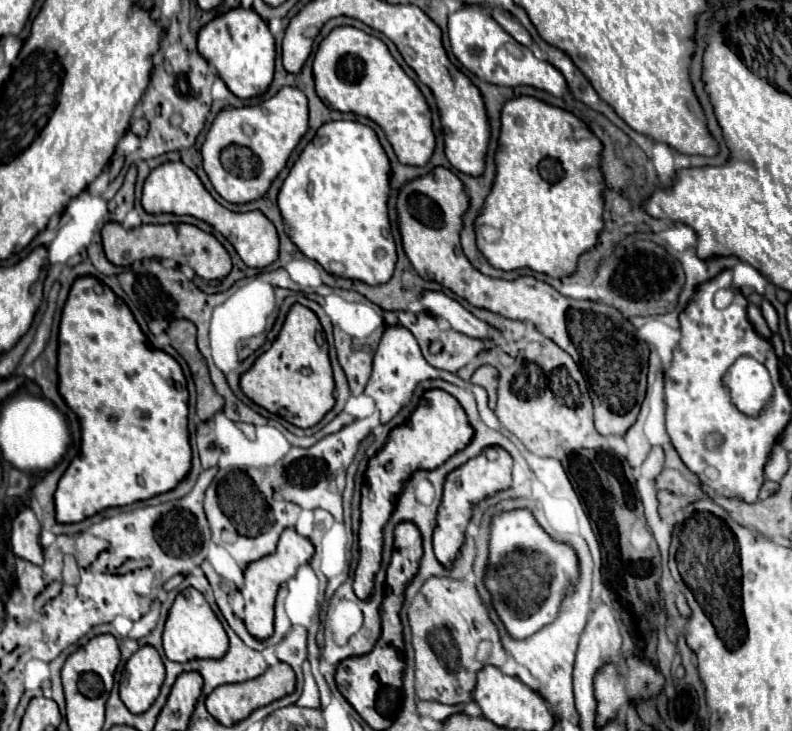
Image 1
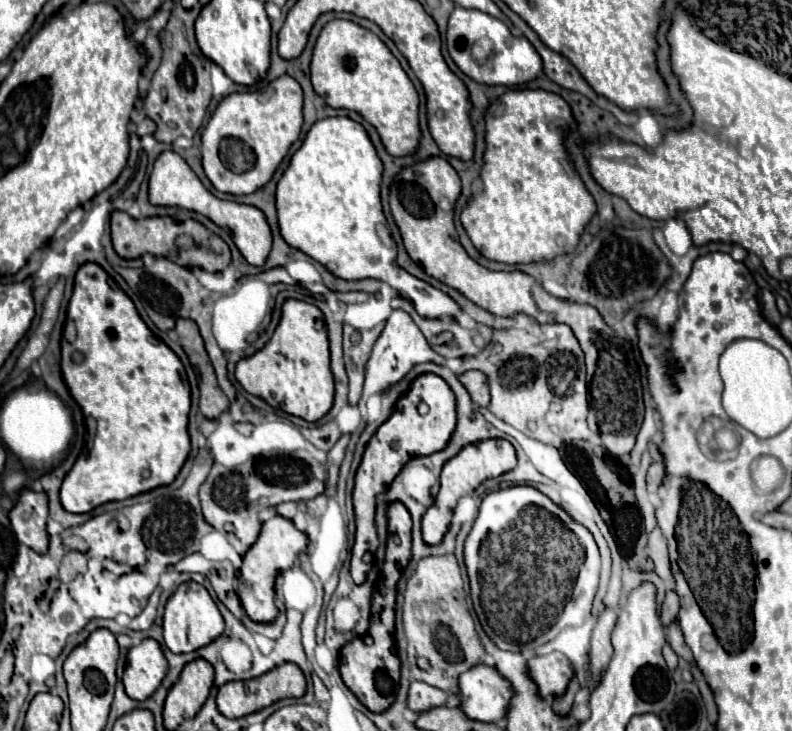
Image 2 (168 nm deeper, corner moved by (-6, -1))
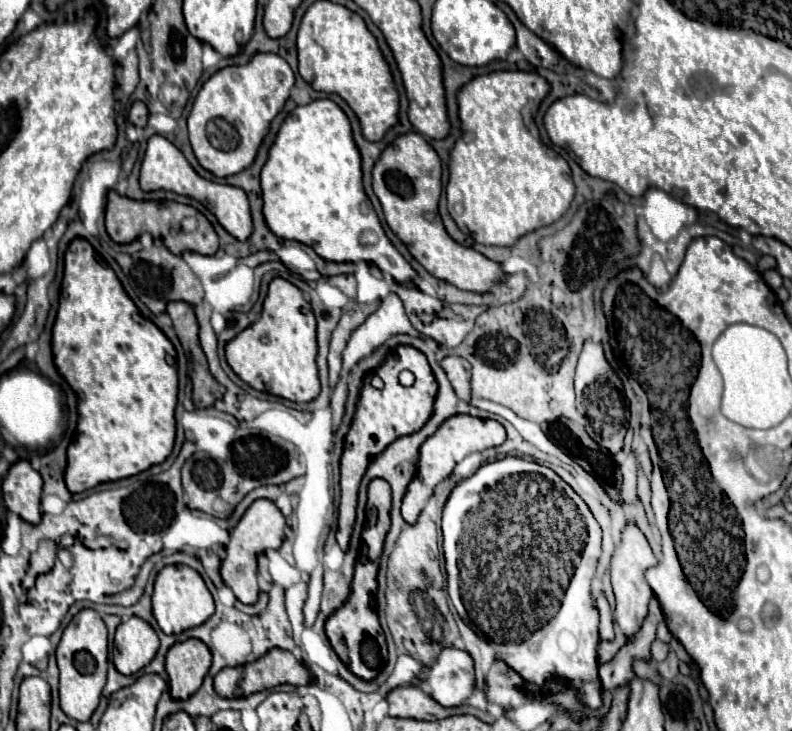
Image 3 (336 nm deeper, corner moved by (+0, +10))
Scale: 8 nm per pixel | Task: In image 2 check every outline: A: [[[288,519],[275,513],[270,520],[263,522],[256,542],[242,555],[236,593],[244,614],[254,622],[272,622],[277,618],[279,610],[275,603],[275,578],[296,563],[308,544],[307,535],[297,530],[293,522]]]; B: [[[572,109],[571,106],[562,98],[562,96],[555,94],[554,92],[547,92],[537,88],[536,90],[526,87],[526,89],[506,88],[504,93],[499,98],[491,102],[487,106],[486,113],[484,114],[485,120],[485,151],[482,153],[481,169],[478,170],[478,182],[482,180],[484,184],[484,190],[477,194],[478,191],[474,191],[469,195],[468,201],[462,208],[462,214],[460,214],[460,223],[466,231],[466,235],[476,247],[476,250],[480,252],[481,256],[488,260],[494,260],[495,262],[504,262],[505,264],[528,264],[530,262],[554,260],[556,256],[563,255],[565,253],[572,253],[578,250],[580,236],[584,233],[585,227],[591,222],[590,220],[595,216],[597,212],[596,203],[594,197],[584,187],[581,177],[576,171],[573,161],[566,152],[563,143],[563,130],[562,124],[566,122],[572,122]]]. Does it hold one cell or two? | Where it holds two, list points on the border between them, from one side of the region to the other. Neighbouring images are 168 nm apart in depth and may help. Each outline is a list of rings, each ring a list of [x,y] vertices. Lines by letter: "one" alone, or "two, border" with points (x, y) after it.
A: one
B: one

